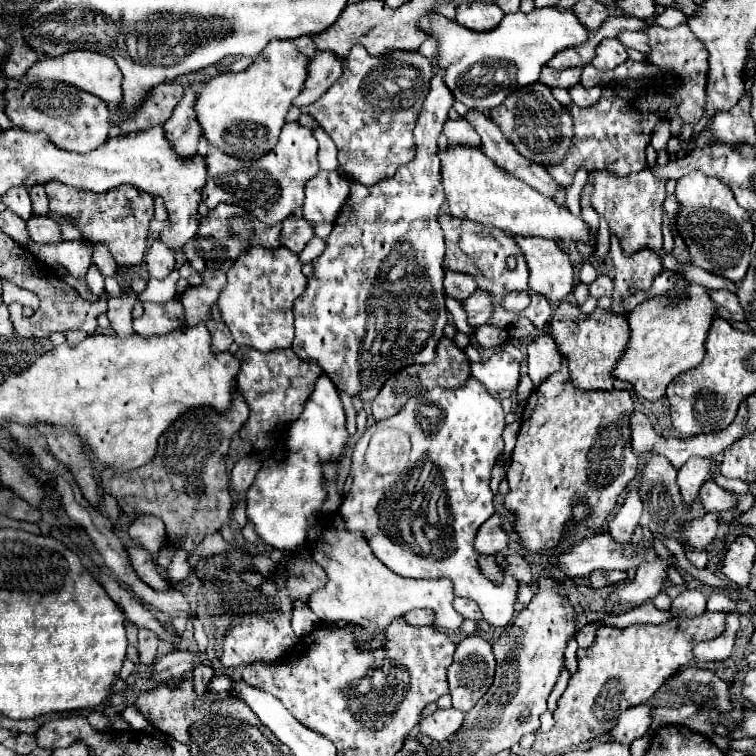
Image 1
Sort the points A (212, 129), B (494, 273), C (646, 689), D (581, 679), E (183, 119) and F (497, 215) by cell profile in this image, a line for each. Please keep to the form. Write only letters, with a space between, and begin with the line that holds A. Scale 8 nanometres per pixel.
A
B
C D
E
F

